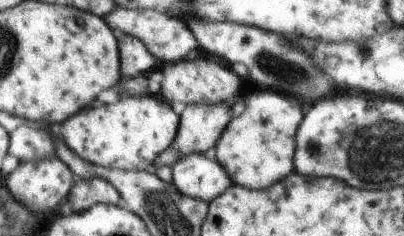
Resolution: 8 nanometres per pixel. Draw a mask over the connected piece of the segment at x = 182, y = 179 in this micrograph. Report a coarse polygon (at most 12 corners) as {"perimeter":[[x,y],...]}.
{"perimeter":[[209,153],[173,163],[173,184],[210,203],[233,184]]}

